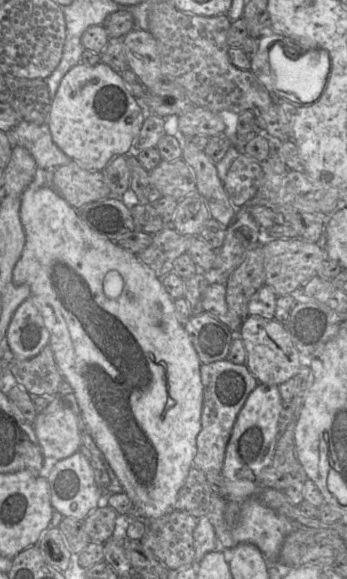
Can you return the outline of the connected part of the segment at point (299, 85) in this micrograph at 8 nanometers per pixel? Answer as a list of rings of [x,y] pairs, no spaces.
[[[276,42],[269,50],[269,62],[274,73],[274,89],[290,92],[297,96],[297,98],[304,104],[311,104],[315,102],[322,94],[325,87],[326,80],[330,71],[330,56],[324,49],[311,49],[305,52],[301,57],[295,57],[294,55],[284,49],[283,43]]]

